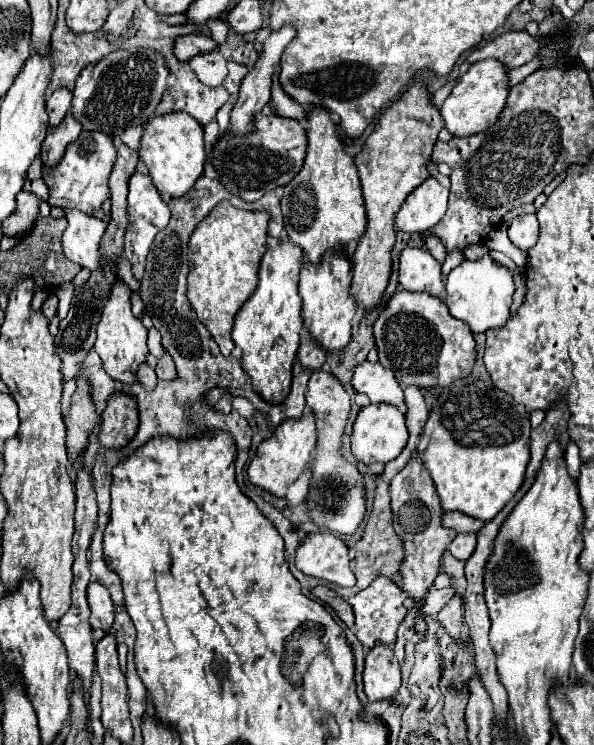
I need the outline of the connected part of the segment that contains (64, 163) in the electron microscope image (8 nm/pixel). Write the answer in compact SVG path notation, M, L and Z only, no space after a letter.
M83 130L79 138L67 146L65 156L53 170L49 166L43 166L43 180L49 188L49 204L59 208L73 208L93 216L93 212L101 210L103 202L111 198L109 174L113 162L115 162L115 146L111 136L103 132Z

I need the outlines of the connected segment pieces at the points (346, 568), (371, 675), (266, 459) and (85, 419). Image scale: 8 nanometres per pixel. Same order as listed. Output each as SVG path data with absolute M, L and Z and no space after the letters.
M315 532L299 542L295 564L309 576L335 582L339 586L355 584L347 544L329 532Z
M375 644L365 658L365 694L369 700L393 698L401 686L399 662L391 648L385 644Z
M305 412L299 420L291 418L291 420L283 420L271 438L263 440L257 448L255 458L249 464L249 480L255 486L261 486L277 496L285 496L285 492L289 490L289 486L299 478L299 474L307 468L307 464L313 458L317 446L317 428L315 428L315 416L313 412Z
M77 378L77 392L71 398L71 408L69 408L69 418L67 418L67 452L69 458L75 460L85 448L87 448L87 438L91 430L97 424L97 414L95 414L95 404L89 398L89 386L85 380Z

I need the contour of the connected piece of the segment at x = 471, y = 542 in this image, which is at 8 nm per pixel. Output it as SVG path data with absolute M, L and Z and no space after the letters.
M457 534L457 538L449 546L449 552L459 560L467 560L475 552L475 544L477 534Z

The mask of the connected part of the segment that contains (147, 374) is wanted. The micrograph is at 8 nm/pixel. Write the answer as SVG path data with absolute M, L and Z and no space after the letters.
M143 362L141 366L139 366L139 370L137 370L137 376L139 376L139 382L143 382L145 384L145 389L147 391L152 391L157 385L157 375L155 370L147 364L147 362Z

